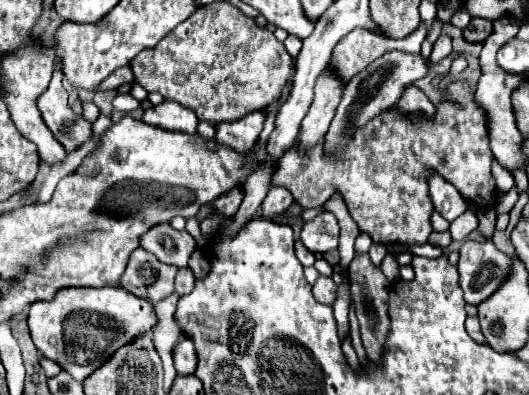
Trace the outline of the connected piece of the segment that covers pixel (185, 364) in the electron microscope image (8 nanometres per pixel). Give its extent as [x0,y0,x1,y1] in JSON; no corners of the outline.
[174,338,198,374]

